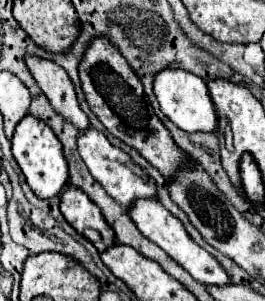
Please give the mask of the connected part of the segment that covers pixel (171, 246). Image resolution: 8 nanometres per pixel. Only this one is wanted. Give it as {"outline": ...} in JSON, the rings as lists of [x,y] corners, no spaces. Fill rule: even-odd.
{"outline":[[[140,199],[140,201],[136,201],[136,205],[130,205],[130,207],[126,209],[126,213],[128,213],[128,217],[134,221],[134,225],[138,227],[138,231],[140,231],[146,239],[150,239],[152,243],[156,243],[162,251],[166,251],[166,255],[168,255],[172,261],[176,261],[184,271],[188,271],[196,281],[206,283],[206,285],[226,285],[226,283],[230,283],[228,275],[226,275],[224,269],[218,265],[218,261],[216,261],[208,251],[204,251],[202,247],[198,247],[198,245],[190,239],[190,235],[186,233],[184,225],[182,225],[172,213],[168,213],[168,211],[160,205],[160,201],[156,201],[156,199]]]}

